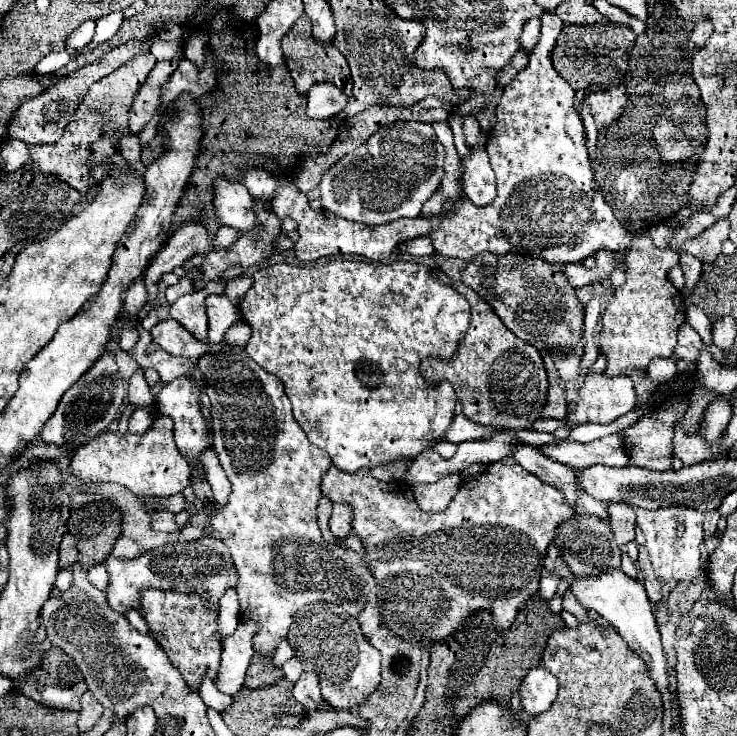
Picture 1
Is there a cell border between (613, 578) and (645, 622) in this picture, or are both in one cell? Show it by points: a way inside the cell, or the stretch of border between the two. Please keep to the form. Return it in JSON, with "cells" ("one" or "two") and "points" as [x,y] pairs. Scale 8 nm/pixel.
{"cells":"one","points":[[618,606]]}

